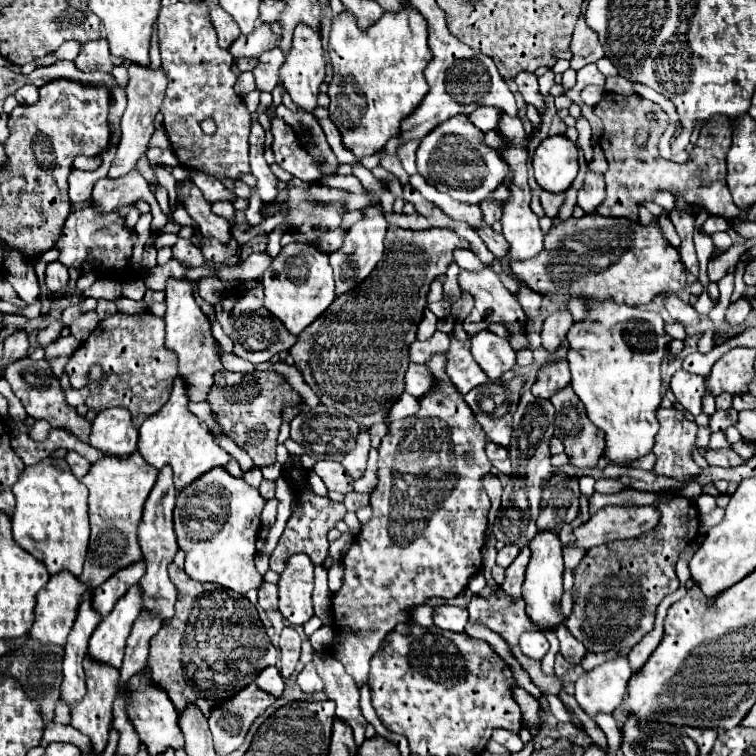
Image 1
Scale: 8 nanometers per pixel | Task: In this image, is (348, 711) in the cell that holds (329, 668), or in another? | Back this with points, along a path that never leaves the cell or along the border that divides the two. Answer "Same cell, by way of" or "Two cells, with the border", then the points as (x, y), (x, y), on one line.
Same cell, by way of (329, 677)

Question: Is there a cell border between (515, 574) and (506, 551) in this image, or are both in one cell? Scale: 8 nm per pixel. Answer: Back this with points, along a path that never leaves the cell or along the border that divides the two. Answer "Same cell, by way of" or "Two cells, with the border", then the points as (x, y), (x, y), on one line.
Two cells, with the border (506, 569), (515, 561), (515, 558), (517, 558), (517, 556), (521, 553), (520, 548)

